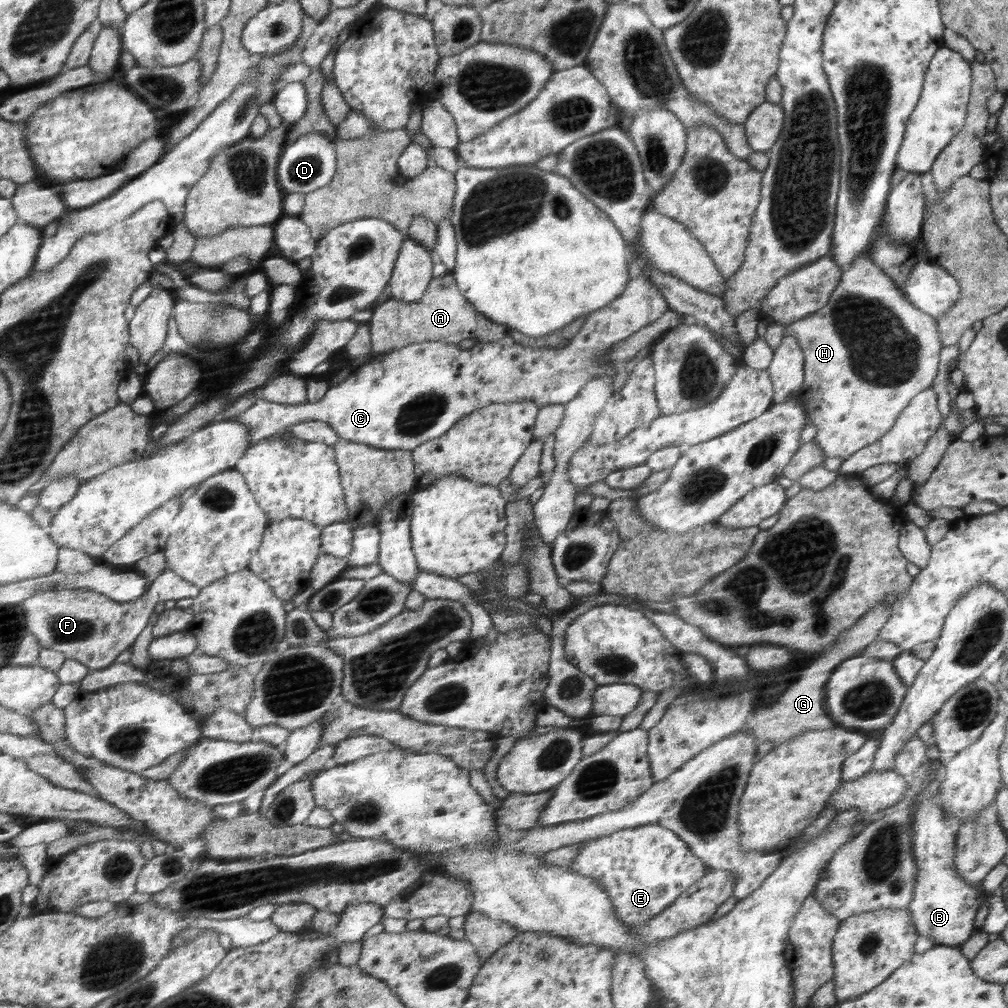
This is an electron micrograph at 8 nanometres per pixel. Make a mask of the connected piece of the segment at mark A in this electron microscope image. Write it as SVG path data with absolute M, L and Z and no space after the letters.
M452 272L441 278L433 278L424 291L424 295L412 303L390 298L390 287L383 291L373 307L372 318L368 321L371 333L371 345L374 356L382 356L399 351L412 343L424 341L444 341L458 345L464 338L473 338L475 342L488 342L502 339L506 325L488 319L475 308L460 292L458 282Z

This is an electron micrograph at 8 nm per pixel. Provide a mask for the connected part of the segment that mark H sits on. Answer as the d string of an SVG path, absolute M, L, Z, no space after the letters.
M866 255L860 256L859 259L852 262L851 266L846 267L846 270L842 273L840 282L838 282L838 286L834 288L834 292L832 292L826 306L823 306L820 310L814 312L814 314L792 322L792 324L784 325L785 336L794 336L796 342L798 342L798 346L804 352L803 383L797 396L806 405L807 412L810 413L811 423L817 429L816 437L813 440L823 449L827 458L842 457L845 460L870 444L876 443L876 440L882 439L895 426L896 419L899 418L904 408L908 406L908 403L916 395L919 395L920 392L926 391L927 388L933 386L934 378L938 374L938 366L940 366L940 350L943 347L937 324L938 322L935 320L935 317L918 308L914 308L908 302L907 297L903 295L903 291L892 280L892 277L888 276L883 271L883 268L880 268L880 265L877 265Z

